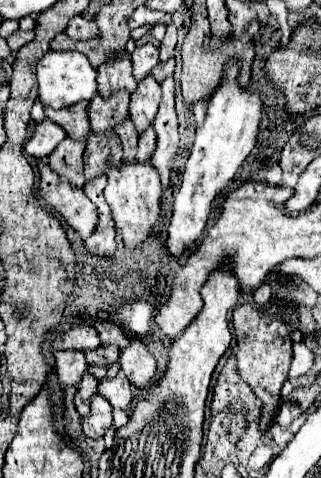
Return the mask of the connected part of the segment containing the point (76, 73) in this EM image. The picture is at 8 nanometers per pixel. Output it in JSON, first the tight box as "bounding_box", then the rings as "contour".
{"bounding_box":[36,52,98,108],"contour":[[[46,52],[42,60],[36,64],[38,78],[38,98],[44,106],[50,108],[66,108],[76,104],[78,100],[90,100],[98,92],[96,70],[88,62],[88,58],[80,52]]]}

